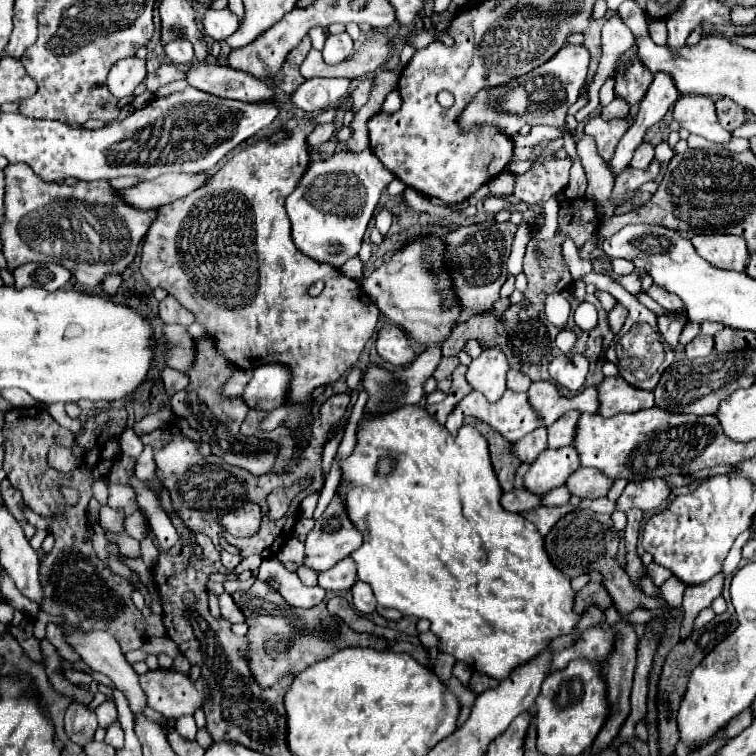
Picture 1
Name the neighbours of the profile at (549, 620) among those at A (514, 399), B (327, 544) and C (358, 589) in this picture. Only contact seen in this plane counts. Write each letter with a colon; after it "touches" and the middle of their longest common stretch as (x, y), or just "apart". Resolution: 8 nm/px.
A: touches (450, 432)
B: touches (352, 524)
C: touches (370, 588)

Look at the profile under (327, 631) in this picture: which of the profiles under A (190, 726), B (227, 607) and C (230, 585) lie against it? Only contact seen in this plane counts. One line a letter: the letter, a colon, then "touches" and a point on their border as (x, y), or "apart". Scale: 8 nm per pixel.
A: apart
B: touches (237, 607)
C: touches (244, 590)

